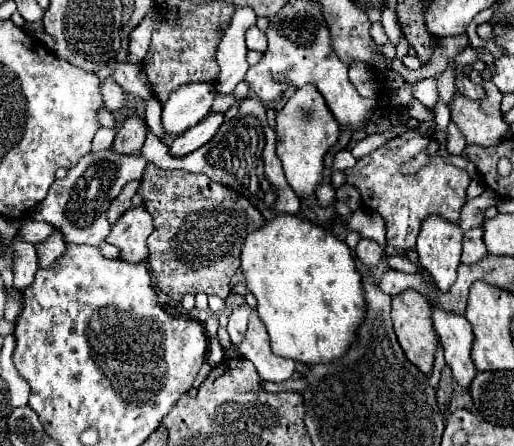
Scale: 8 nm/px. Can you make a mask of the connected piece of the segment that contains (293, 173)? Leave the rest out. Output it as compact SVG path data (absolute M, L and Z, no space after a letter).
M307 84L303 88L299 88L287 100L287 104L277 112L275 122L277 122L277 126L275 126L277 156L283 162L287 182L297 192L301 202L315 212L319 222L325 222L325 224L337 222L335 202L331 202L329 206L321 206L319 200L317 200L317 188L323 182L323 166L325 166L323 156L337 144L339 132L341 132L335 116L327 108L325 98L321 96L321 92L313 84Z

